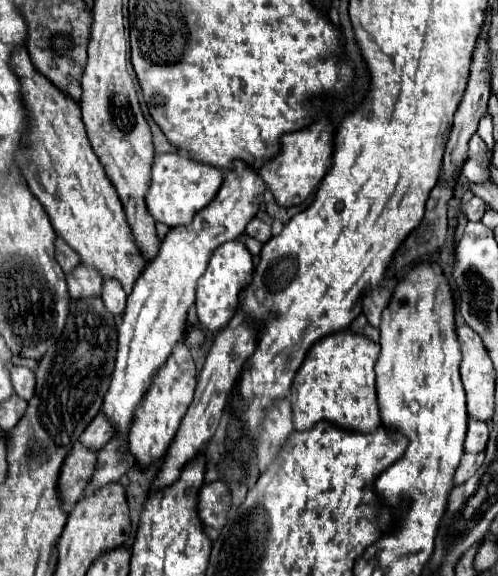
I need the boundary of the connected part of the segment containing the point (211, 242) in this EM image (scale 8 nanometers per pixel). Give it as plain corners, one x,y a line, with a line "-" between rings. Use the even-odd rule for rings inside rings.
234,163
214,201
198,215
194,215
194,219
188,225
178,225
168,231
158,257
146,265
144,273
136,281
134,291
128,295
126,313
118,327
116,367
102,407
116,431
130,431
134,411
142,395
150,387
154,373
168,359
172,347
184,337
188,309
194,305
196,299
196,281
206,271
210,255
216,247
220,247
226,241
238,239
246,231
246,225
254,219
258,211
256,197
264,189
266,183
260,179
254,167

